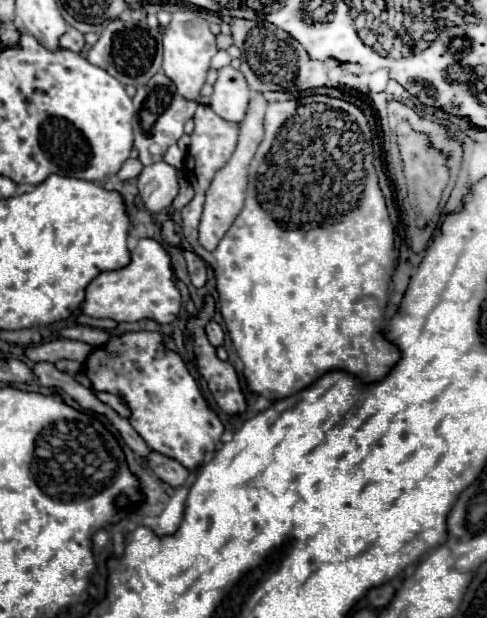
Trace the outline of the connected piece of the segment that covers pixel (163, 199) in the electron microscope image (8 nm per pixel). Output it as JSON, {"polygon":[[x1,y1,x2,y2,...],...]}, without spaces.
{"polygon":[[166,161,152,163,138,175,138,191,144,207,152,213,168,209,178,195,176,169]]}

